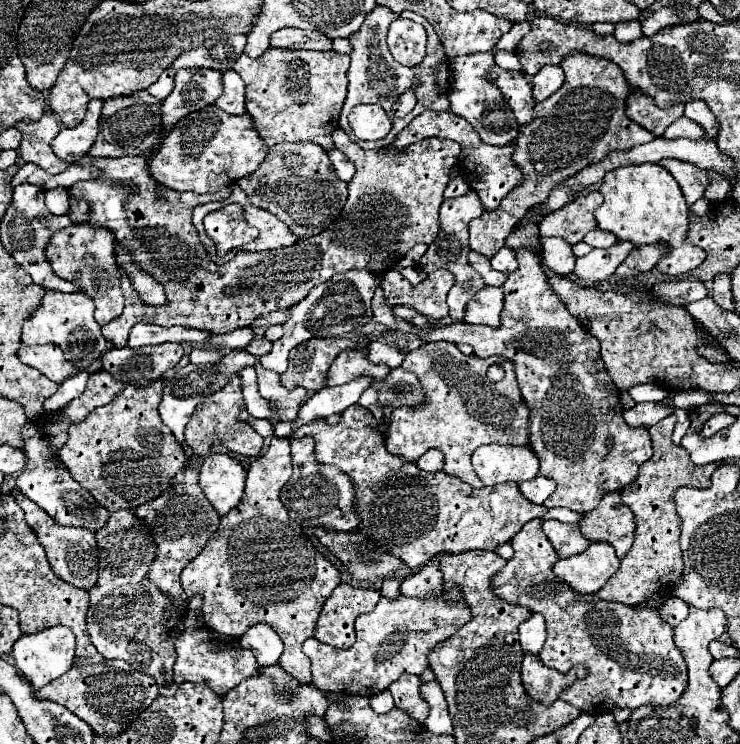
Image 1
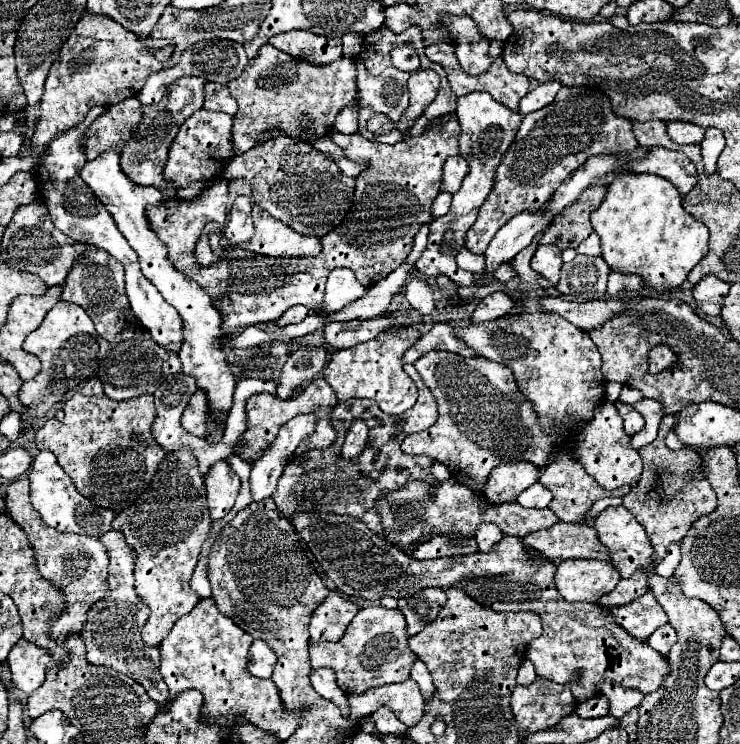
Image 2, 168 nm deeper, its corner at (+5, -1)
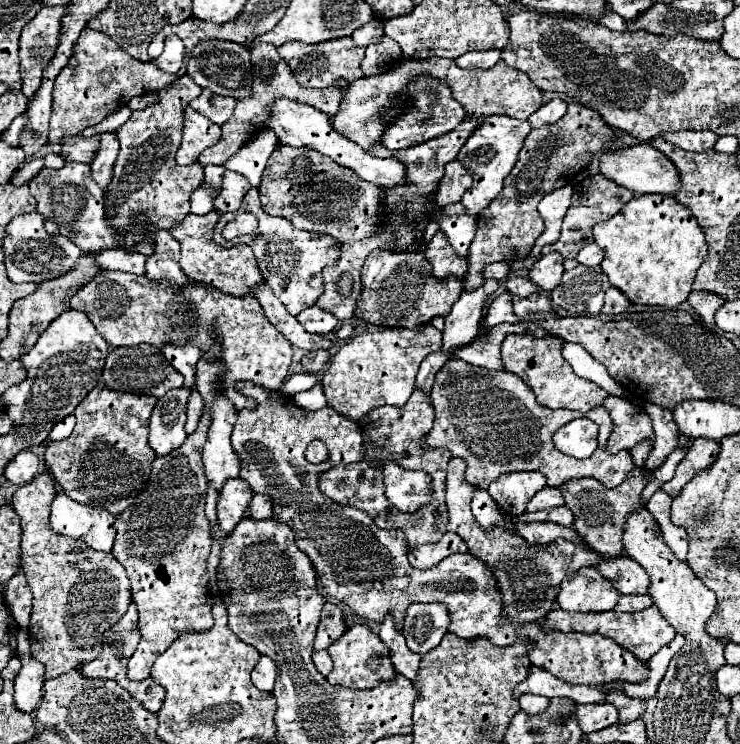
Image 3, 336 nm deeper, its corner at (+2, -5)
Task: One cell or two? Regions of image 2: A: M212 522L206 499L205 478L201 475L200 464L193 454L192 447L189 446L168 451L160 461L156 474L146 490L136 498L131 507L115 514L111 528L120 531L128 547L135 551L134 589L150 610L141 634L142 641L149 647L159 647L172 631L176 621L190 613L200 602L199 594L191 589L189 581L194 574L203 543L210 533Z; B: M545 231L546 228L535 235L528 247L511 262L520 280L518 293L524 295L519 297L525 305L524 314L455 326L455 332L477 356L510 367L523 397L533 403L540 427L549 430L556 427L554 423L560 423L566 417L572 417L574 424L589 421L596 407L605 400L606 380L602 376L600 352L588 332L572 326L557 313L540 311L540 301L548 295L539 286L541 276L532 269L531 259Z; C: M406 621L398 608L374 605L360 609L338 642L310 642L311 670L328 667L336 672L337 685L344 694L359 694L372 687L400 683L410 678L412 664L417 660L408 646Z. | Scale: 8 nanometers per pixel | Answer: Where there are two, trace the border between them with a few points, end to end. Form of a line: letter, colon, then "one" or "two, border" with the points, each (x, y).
A: one
B: one
C: one

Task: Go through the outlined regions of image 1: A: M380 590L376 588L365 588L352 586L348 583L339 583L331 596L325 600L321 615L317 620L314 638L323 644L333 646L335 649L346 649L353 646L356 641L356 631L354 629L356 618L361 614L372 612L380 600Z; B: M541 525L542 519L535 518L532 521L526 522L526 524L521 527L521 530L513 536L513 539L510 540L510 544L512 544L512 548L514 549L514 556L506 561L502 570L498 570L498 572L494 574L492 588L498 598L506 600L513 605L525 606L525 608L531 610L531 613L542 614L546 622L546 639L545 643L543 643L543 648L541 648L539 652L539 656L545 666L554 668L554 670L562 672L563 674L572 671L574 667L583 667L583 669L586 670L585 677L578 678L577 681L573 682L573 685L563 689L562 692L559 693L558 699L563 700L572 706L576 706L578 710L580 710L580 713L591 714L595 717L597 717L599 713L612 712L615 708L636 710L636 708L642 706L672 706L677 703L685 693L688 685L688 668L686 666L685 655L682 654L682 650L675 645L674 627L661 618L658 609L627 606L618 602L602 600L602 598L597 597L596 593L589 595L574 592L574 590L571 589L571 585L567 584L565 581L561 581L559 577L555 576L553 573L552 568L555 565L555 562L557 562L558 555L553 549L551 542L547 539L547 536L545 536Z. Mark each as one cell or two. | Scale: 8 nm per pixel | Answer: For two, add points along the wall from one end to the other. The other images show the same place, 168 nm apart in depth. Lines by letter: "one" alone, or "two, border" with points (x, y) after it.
A: one
B: one

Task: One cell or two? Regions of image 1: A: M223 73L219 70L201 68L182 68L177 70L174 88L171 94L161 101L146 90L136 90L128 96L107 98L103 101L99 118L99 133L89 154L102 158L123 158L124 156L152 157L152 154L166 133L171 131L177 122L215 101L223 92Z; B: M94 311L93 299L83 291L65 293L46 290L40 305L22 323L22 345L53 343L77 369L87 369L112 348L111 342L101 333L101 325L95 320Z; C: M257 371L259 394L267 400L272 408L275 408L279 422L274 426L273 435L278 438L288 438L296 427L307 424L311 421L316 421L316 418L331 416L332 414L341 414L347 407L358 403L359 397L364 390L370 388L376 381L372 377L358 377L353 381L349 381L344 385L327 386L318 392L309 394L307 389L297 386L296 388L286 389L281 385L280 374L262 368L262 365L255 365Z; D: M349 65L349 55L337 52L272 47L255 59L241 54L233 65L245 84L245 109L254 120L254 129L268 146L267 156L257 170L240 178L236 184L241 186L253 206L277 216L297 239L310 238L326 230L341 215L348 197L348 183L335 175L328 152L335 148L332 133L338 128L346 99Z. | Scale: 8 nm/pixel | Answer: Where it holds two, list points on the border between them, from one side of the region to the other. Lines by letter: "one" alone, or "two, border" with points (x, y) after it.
A: two, border (162, 101), (160, 104), (160, 115), (162, 130), (165, 133)
B: one
C: two, border (309, 394), (297, 411), (295, 418), (290, 421), (280, 421)
D: two, border (268, 147), (281, 141), (297, 142), (305, 140), (318, 143), (327, 152)

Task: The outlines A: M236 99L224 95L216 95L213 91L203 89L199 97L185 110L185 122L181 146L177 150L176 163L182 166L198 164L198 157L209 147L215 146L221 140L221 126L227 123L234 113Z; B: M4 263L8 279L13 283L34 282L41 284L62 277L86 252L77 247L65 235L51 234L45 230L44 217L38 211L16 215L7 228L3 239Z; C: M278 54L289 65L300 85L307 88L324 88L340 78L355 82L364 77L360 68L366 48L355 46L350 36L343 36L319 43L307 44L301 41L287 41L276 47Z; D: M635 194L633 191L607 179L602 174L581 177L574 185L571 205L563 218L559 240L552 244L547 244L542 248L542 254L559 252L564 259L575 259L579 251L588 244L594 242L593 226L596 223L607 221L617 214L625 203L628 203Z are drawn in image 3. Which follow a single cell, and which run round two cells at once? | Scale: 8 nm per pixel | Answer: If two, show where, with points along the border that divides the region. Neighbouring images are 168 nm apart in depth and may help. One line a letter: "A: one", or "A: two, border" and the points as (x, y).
A: two, border (191, 105), (195, 110), (220, 126)
B: one
C: one
D: one

